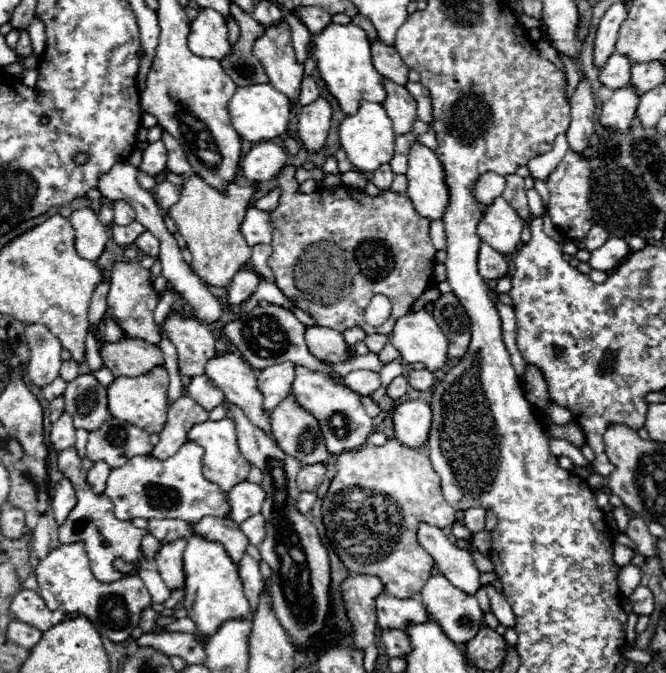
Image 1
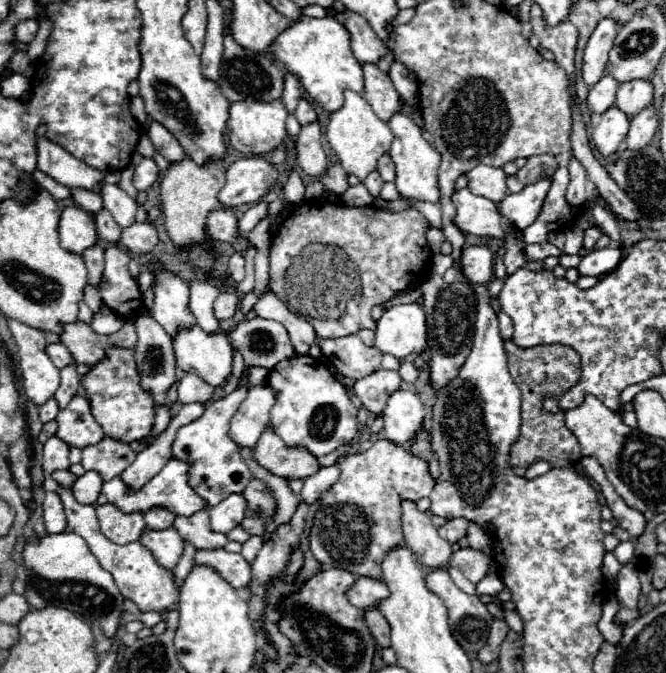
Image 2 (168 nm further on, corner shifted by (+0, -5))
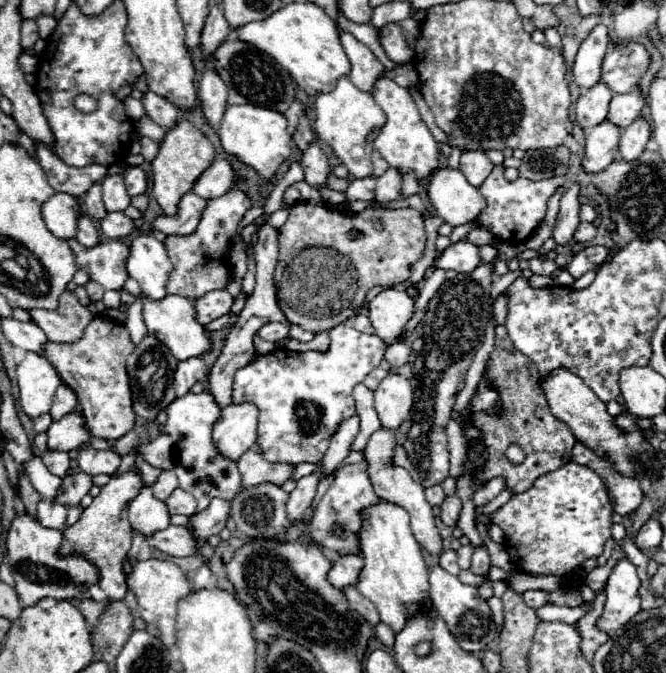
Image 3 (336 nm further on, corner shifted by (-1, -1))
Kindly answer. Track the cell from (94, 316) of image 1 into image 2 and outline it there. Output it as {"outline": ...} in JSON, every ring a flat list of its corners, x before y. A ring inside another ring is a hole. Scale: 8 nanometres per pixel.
{"outline":[[94,245,92,249,86,249,82,257,84,257,86,267,88,267,90,285,100,287,102,285,102,271,104,271,104,249]]}

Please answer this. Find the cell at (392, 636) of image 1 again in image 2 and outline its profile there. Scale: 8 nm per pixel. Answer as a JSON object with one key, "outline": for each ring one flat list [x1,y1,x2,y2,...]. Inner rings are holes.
{"outline":[[370,609,364,613,364,619,366,619,366,625,368,625,372,637,376,639,376,643,380,647,390,647,390,625,384,619,384,615,378,609]]}

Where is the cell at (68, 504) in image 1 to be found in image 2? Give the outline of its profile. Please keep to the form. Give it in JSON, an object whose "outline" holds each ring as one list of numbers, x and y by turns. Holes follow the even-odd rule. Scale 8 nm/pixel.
{"outline":[[58,491,46,493,46,499,44,499,44,523,46,523,48,533,62,533,66,529,64,505,60,501]]}

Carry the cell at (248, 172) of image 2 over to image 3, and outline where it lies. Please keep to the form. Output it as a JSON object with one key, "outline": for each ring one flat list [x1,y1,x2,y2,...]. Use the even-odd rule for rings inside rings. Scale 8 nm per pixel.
{"outline":[[215,159,193,183,193,193,203,197,203,199,213,199,221,197,225,189,231,189,231,185,237,181,237,175,231,167,231,163]]}

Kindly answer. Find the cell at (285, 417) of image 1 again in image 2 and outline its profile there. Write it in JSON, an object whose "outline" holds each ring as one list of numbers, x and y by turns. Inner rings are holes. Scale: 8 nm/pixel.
{"outline":[[268,427,254,447,254,455,270,473,290,479,306,479,320,469,318,459,302,445,286,445,282,437]]}

